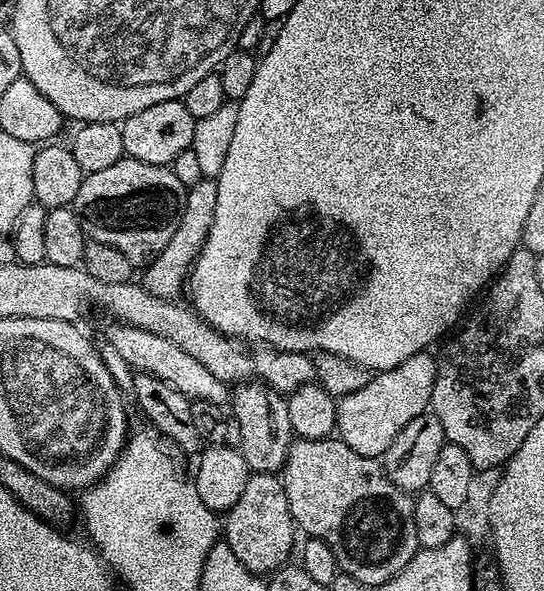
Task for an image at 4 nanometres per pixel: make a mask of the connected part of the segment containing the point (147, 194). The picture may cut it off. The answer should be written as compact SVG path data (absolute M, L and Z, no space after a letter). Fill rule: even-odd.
M125 156L105 171L85 174L72 208L89 240L109 243L135 267L145 267L155 261L160 251L168 247L172 235L176 235L187 188L176 179L173 168Z

